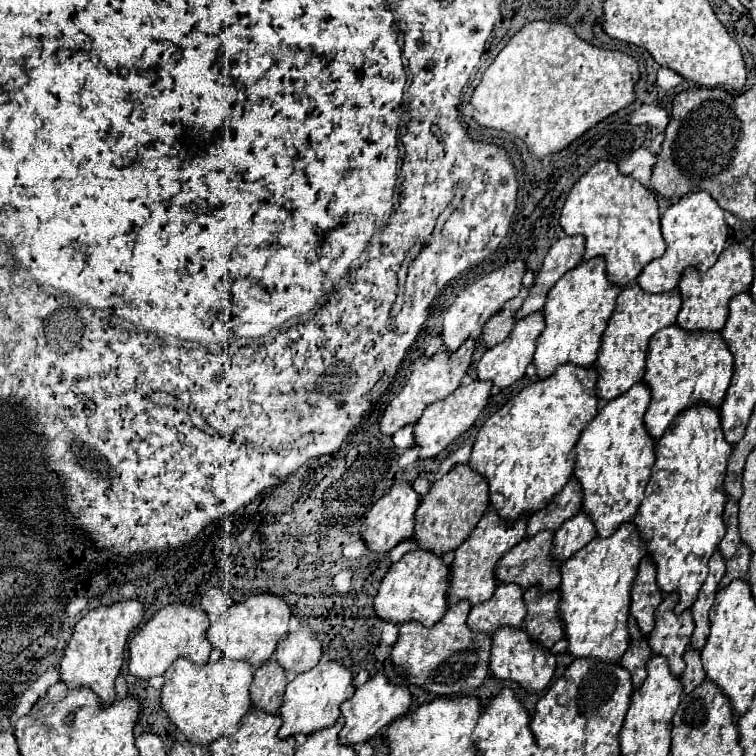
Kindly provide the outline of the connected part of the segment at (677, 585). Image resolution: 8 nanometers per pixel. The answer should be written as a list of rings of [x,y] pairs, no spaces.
[[[696,404],[684,410],[676,418],[672,428],[656,442],[656,462],[652,466],[652,476],[646,486],[646,498],[638,508],[634,524],[638,526],[640,536],[646,540],[646,548],[658,568],[658,586],[662,588],[662,592],[680,594],[680,604],[676,606],[678,614],[690,608],[696,600],[696,594],[708,574],[708,560],[726,534],[722,514],[726,504],[724,478],[730,452],[732,444],[726,442],[720,428],[720,412],[710,404]]]

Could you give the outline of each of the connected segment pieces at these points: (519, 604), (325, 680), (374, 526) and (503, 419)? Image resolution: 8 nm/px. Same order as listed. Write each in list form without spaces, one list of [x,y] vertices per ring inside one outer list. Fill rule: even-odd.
[[[498,584],[490,600],[476,604],[470,610],[468,626],[476,632],[492,634],[500,626],[522,626],[526,618],[526,606],[522,600],[524,588],[518,584]]]
[[[334,660],[320,662],[312,670],[296,674],[296,678],[286,686],[284,702],[280,706],[280,716],[284,720],[278,730],[280,738],[296,736],[298,732],[312,734],[314,730],[332,726],[340,718],[340,704],[354,694],[352,680],[354,680],[352,670]]]
[[[396,482],[378,502],[367,512],[361,525],[361,537],[366,546],[374,552],[388,552],[398,542],[410,538],[414,534],[414,514],[420,506],[420,496],[412,488],[410,482]]]
[[[572,362],[560,364],[556,372],[544,380],[534,380],[524,386],[518,394],[510,398],[496,414],[492,414],[486,424],[480,428],[474,450],[470,456],[470,466],[476,468],[490,484],[490,504],[496,512],[514,522],[522,512],[534,512],[544,506],[572,476],[574,472],[574,446],[586,428],[586,424],[598,414],[598,396],[596,396],[598,372],[594,366],[584,368]]]

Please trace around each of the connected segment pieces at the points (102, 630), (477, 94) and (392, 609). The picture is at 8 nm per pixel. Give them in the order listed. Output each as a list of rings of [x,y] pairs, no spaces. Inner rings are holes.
[[[138,600],[116,602],[112,606],[98,606],[96,610],[86,612],[86,616],[78,620],[72,640],[66,646],[64,658],[60,662],[60,678],[72,688],[86,684],[100,696],[102,704],[110,704],[116,698],[114,680],[124,662],[124,646],[128,642],[130,632],[142,622],[142,618],[144,606]]]
[[[532,20],[516,32],[494,58],[472,96],[472,116],[478,124],[500,128],[520,136],[534,158],[560,152],[606,116],[634,102],[634,84],[640,80],[638,62],[620,50],[602,50],[582,40],[574,28],[562,20]]]
[[[414,550],[404,554],[402,560],[394,562],[388,570],[388,574],[382,580],[382,586],[374,598],[374,610],[378,618],[388,622],[408,622],[418,620],[424,626],[434,626],[442,614],[448,610],[448,586],[452,570],[444,562],[442,556],[430,552],[430,550]]]

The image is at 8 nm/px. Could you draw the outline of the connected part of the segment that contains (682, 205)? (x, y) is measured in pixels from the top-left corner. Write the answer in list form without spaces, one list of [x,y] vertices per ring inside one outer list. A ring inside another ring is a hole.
[[[708,192],[684,194],[678,202],[670,204],[662,214],[662,236],[666,240],[664,256],[652,260],[636,278],[646,292],[668,292],[672,290],[686,266],[696,266],[698,270],[708,270],[728,240],[728,226],[724,222],[724,210]]]

